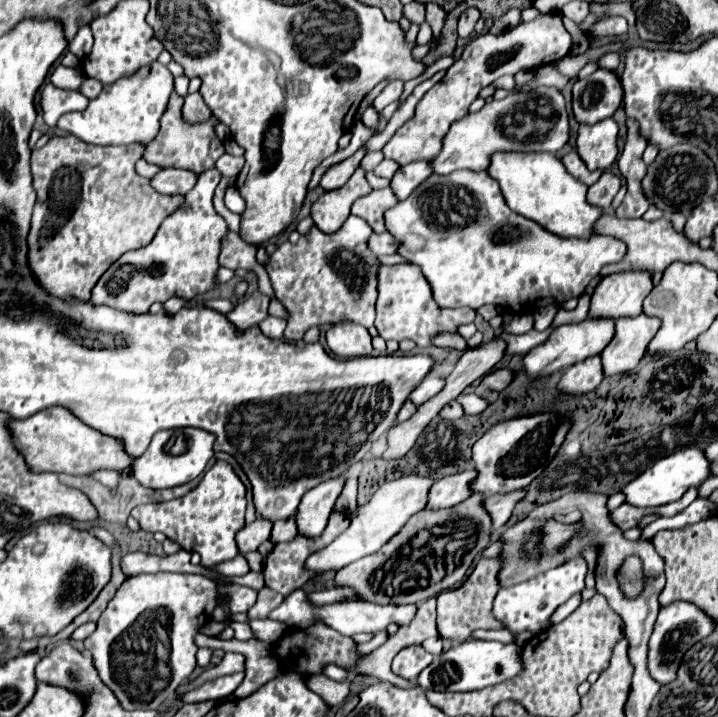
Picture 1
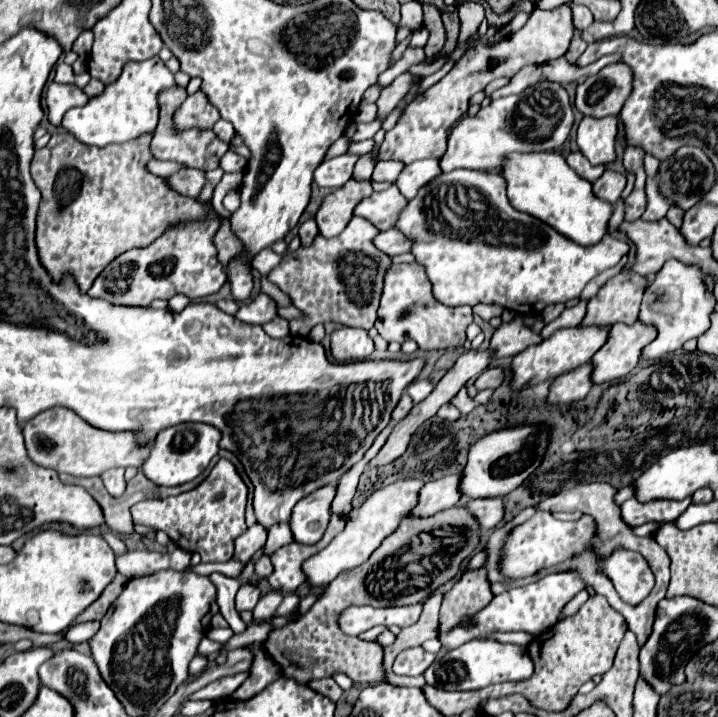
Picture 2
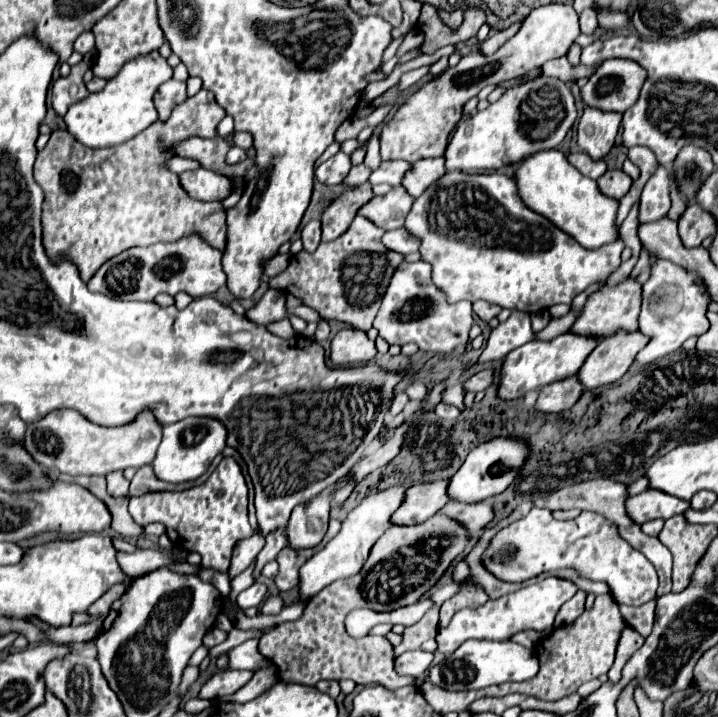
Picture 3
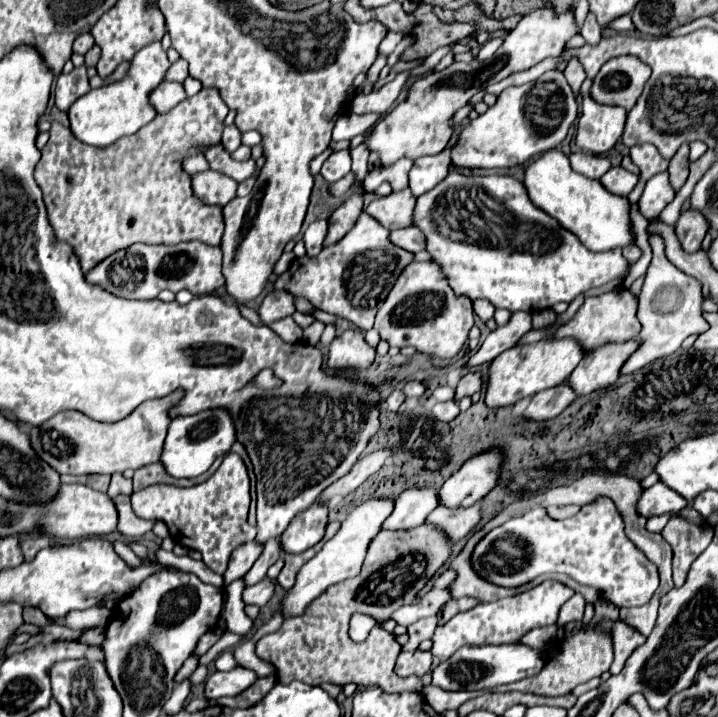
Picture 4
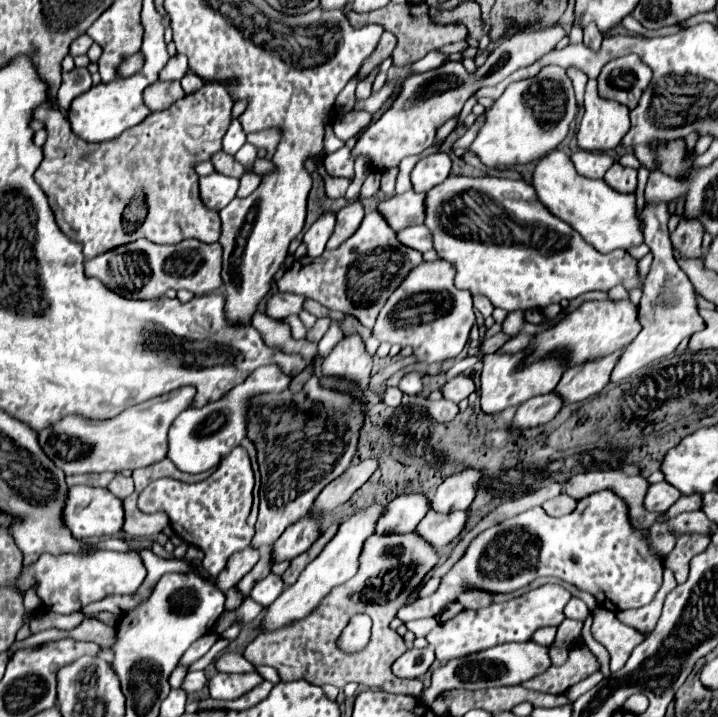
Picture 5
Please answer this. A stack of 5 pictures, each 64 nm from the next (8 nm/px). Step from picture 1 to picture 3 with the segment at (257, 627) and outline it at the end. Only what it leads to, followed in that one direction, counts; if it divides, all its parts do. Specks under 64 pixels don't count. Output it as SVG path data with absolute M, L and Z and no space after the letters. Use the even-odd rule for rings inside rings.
M232 628L232 630L228 632L228 636L226 636L226 640L224 640L222 644L218 644L218 646L210 648L208 658L218 658L220 654L226 654L228 650L236 648L238 644L242 644L244 640L254 638L254 636L262 636L262 632L260 632L260 630L248 630L248 632L244 632L244 630L236 630L236 628Z

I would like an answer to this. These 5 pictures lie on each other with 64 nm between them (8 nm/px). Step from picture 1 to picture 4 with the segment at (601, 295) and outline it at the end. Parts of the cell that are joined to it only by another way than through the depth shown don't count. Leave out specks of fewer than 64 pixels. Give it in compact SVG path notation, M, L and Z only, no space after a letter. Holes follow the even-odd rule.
M624 290L622 294L606 292L596 298L586 298L584 304L574 314L574 318L562 324L552 338L554 340L572 338L580 344L584 354L588 354L592 348L598 348L598 344L622 344L624 340L634 340L642 330L636 318L636 310L638 310L638 300L628 290Z

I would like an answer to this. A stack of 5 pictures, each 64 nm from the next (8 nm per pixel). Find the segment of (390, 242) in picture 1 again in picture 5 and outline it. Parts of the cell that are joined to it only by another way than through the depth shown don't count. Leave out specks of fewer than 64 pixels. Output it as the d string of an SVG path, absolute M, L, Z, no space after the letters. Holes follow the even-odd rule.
M410 226L398 232L398 240L408 246L414 248L418 252L428 252L432 250L432 232L428 232L428 228L422 226Z

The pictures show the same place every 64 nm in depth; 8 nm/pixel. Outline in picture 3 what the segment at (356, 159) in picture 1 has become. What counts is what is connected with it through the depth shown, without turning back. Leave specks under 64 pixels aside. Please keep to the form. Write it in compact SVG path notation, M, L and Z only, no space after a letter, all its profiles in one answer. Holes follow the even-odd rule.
M338 152L336 156L316 168L316 178L326 185L338 185L347 176L351 166L350 156L344 152Z

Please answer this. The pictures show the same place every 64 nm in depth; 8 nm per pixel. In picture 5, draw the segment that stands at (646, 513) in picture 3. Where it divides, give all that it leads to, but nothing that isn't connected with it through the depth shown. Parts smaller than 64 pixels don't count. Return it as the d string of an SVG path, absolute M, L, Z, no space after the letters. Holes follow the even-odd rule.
M658 482L658 484L650 484L644 506L652 512L654 510L656 512L666 512L678 498L680 498L680 492L676 488L672 488L672 484Z

